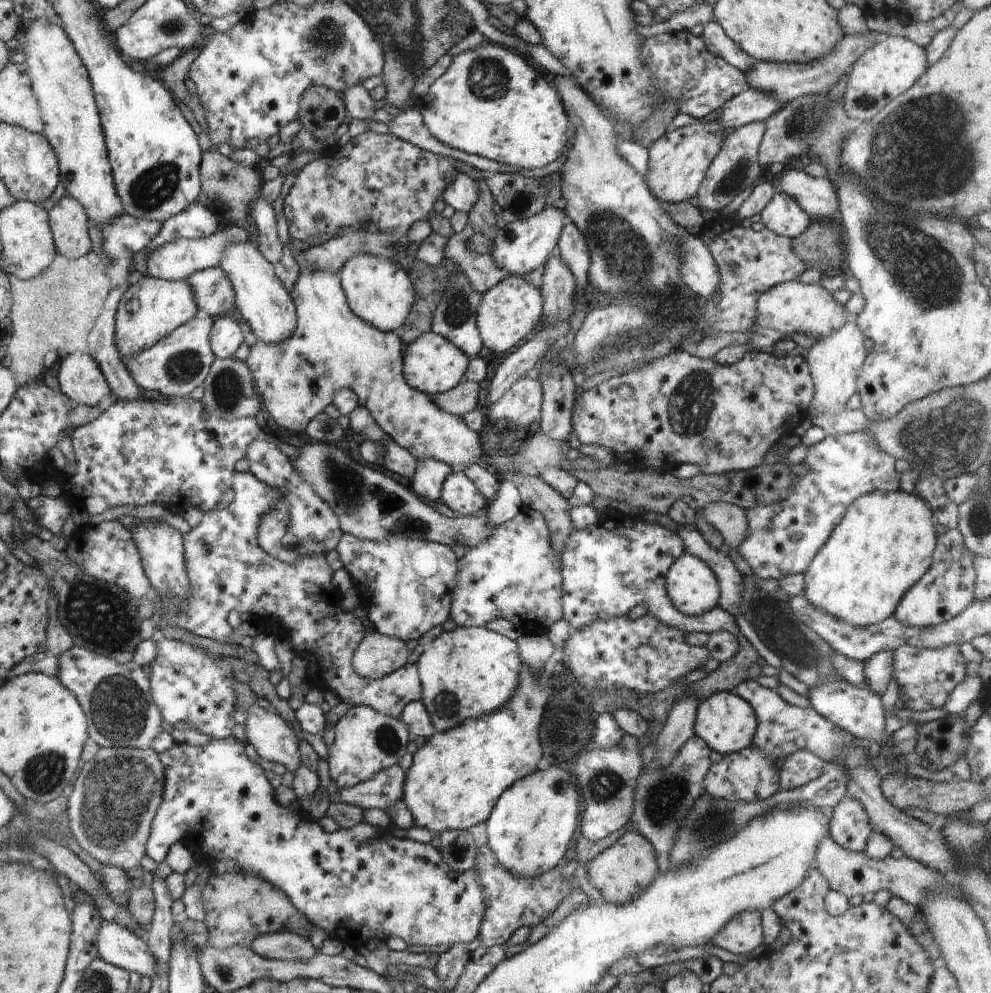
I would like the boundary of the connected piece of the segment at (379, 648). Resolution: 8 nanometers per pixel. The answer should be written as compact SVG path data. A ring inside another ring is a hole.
M374 631L360 642L352 666L362 678L385 678L408 662L406 641Z

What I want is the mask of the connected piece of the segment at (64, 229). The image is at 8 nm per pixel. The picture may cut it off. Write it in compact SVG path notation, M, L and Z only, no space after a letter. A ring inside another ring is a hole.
M65 193L48 212L57 254L68 260L77 260L91 252L92 244L88 238L89 216L84 214L84 210L85 207L76 198Z

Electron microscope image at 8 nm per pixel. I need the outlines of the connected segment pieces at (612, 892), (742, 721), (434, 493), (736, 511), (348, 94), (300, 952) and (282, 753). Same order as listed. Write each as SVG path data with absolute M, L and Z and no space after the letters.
M625 832L610 848L600 852L584 867L590 883L610 904L626 904L639 898L659 872L652 844L637 832Z
M721 691L712 694L696 712L695 735L711 749L722 755L740 752L752 744L757 730L757 720L752 706L733 692Z
M422 458L418 460L414 478L411 480L412 490L421 500L439 503L442 486L452 472L452 466L446 462L434 458Z
M712 502L699 509L706 522L718 530L724 543L736 552L750 532L745 510L734 504L720 502Z
M361 84L346 88L344 94L345 108L350 112L354 120L370 120L390 124L393 116L385 110L378 110L374 106L374 98L370 96L370 91Z
M294 932L262 934L252 942L251 950L263 958L288 962L310 962L318 953L309 939Z
M254 704L247 709L244 736L261 759L282 764L295 773L301 764L299 738L293 728L276 712L268 712Z

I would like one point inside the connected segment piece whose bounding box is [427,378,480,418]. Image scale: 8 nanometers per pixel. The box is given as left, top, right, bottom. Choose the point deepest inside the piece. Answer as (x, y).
(462, 399)

